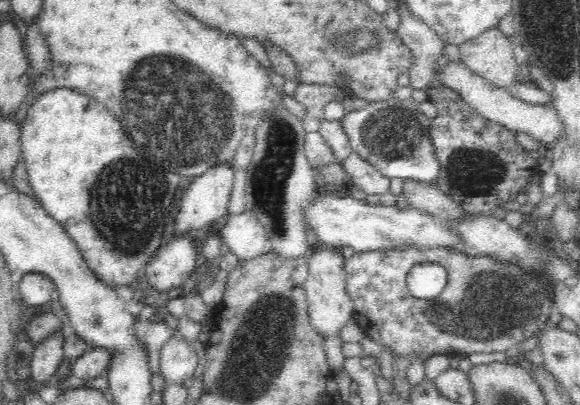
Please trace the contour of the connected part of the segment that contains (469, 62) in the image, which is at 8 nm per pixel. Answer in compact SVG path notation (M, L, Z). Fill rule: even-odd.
M498 25L459 47L463 63L497 87L505 88L520 78L519 65L513 55L514 46Z

